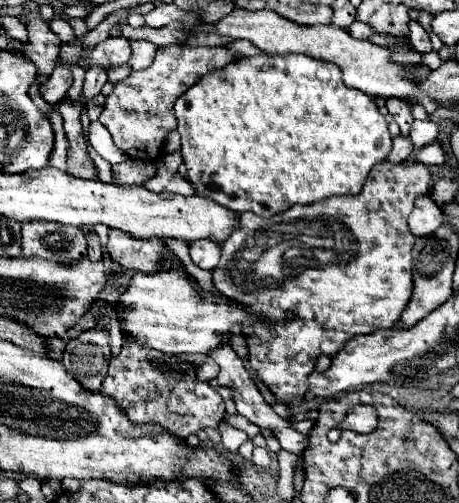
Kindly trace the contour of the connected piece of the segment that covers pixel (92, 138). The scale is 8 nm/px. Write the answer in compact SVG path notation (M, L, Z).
M91 122L91 126L89 126L89 142L97 150L97 154L101 154L111 166L121 164L121 162L127 160L127 154L113 144L113 138L111 138L109 130L101 122Z

